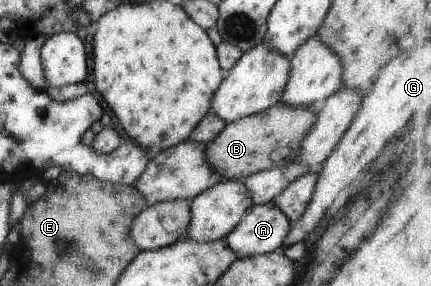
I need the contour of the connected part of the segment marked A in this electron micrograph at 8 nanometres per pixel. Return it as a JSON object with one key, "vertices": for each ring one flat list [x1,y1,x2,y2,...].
{"vertices":[[273,201,253,205,226,236,226,243,238,258,270,253,283,246,292,224]]}

